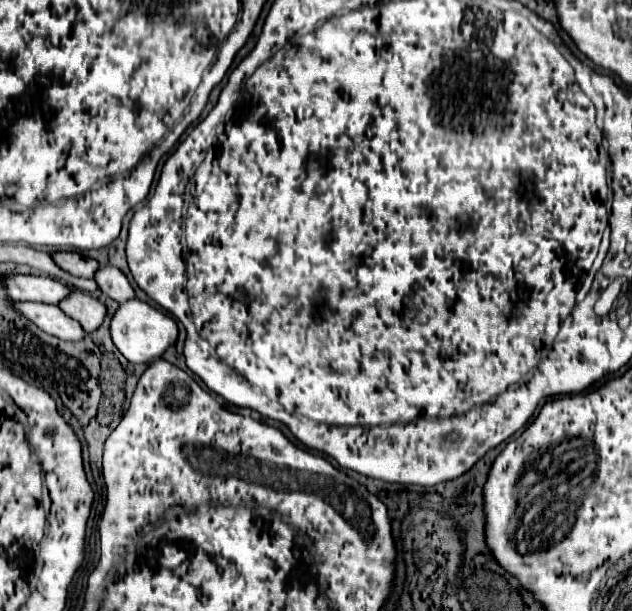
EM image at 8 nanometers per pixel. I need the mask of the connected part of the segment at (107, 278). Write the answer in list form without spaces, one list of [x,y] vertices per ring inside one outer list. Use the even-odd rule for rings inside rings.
[[[101,266],[95,272],[95,282],[99,286],[99,290],[113,298],[115,302],[127,302],[129,298],[135,298],[135,292],[129,284],[129,280],[125,278],[125,274],[115,268],[115,266]]]

